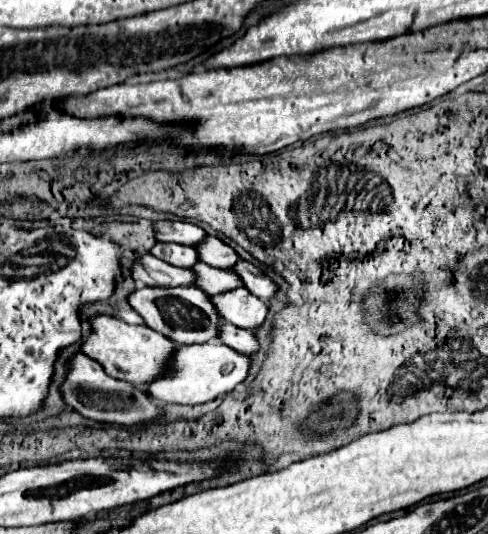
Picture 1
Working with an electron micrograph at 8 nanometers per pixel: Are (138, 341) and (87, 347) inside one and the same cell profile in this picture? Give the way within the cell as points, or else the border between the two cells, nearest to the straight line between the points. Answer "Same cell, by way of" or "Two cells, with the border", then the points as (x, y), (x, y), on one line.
Same cell, by way of (113, 346)

